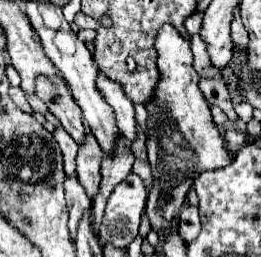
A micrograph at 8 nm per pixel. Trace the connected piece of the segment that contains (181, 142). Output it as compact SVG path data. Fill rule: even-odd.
M162 25L156 35L154 49L158 53L158 85L154 89L154 97L146 103L148 111L148 161L154 175L154 187L148 197L146 215L152 223L154 231L168 229L172 219L178 217L178 211L184 205L186 193L198 177L206 169L222 169L230 165L232 157L226 149L226 141L216 129L210 105L206 103L202 91L198 89L198 73L192 67L192 49L190 41L180 35L172 25Z

